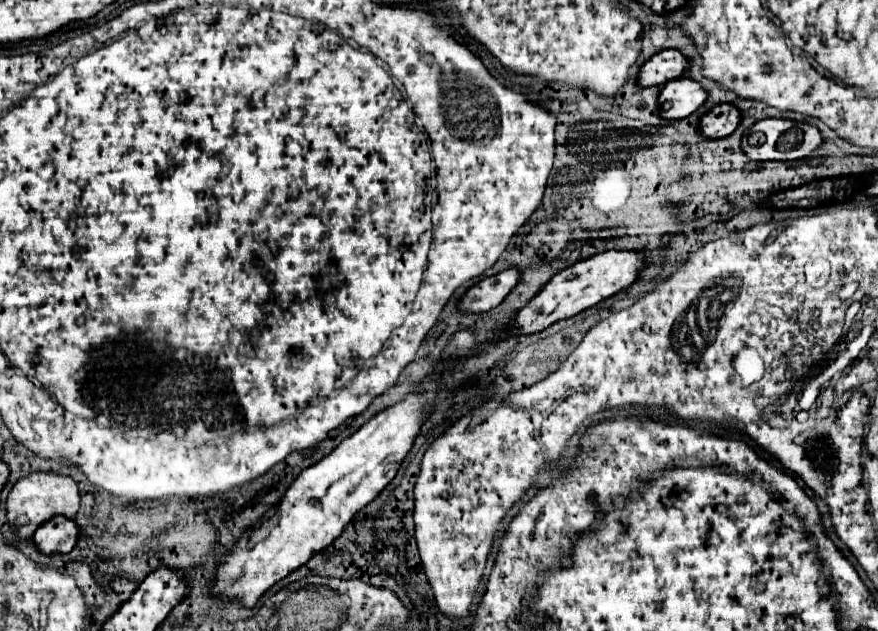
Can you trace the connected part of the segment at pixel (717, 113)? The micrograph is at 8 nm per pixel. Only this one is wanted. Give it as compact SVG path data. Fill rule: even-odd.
M722 103L700 117L698 131L706 139L722 139L728 137L738 127L738 123L740 123L738 109L734 105Z

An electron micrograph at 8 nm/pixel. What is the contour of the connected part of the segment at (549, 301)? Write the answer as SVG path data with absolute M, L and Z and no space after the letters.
M604 251L584 261L578 261L566 267L566 271L556 273L554 279L550 279L550 283L546 283L546 287L528 303L528 307L518 311L518 319L510 323L510 331L514 331L516 335L532 335L550 327L556 321L574 317L580 311L594 307L596 303L626 289L638 277L642 267L644 257L640 251Z

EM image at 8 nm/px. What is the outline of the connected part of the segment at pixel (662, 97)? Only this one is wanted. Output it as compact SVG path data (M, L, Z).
M688 77L668 81L658 95L658 103L662 109L660 117L666 121L684 119L692 115L704 101L706 101L706 91L696 81Z

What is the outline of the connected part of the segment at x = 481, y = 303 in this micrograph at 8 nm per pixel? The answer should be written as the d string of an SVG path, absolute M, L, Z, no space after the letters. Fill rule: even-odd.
M508 269L494 277L482 279L462 295L462 299L458 301L458 309L464 313L486 313L498 307L498 303L502 303L502 299L512 291L516 283L518 283L516 269Z

